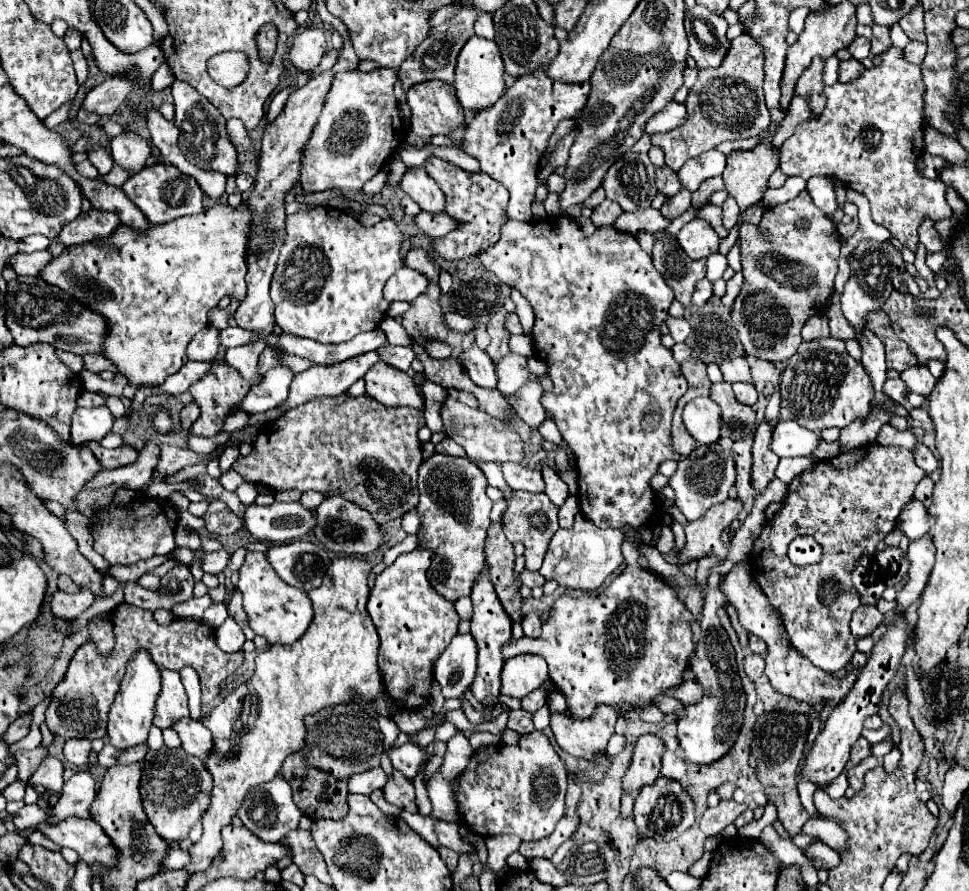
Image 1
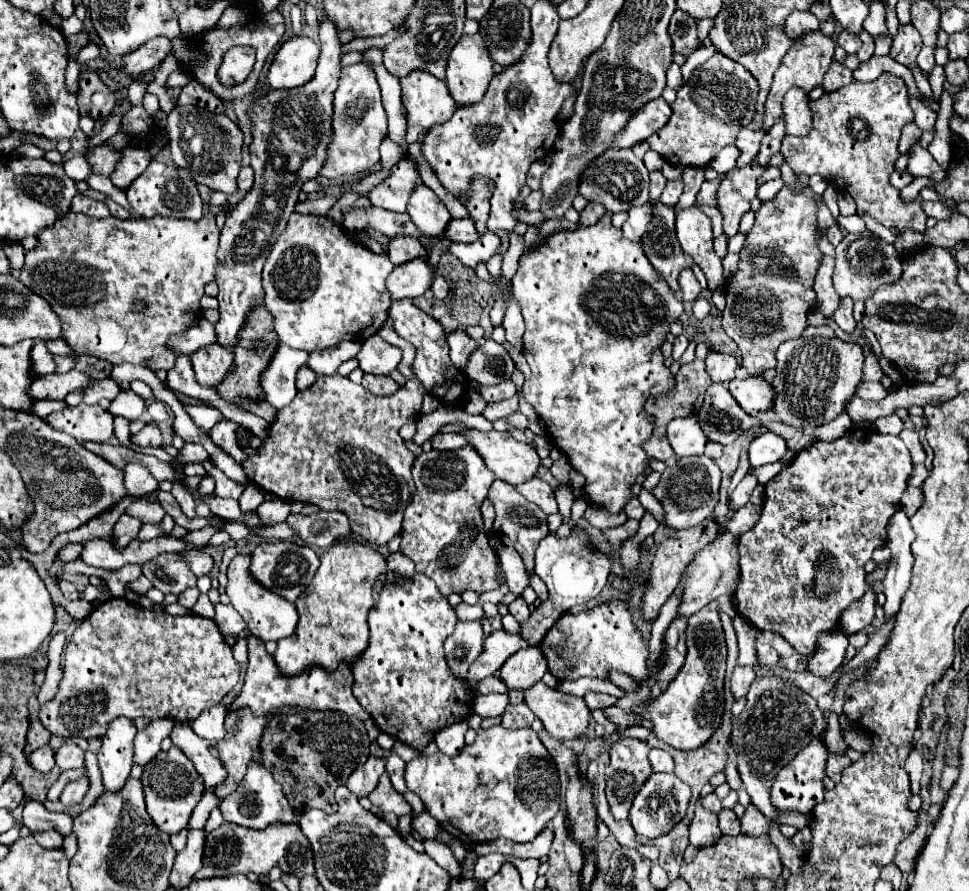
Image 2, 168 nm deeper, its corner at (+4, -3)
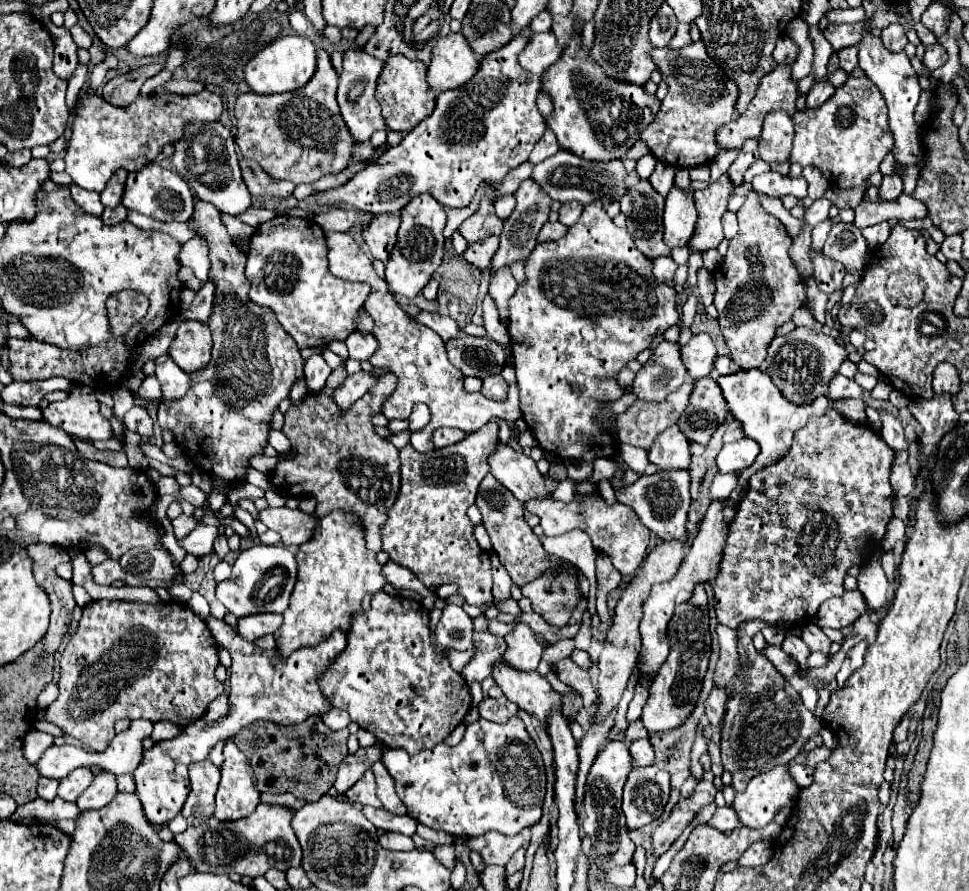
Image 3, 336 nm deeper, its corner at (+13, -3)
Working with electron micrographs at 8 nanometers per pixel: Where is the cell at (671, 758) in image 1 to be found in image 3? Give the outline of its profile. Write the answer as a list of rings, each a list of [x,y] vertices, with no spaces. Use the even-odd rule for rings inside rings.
[[[636,739],[630,743],[630,757],[634,761],[634,765],[646,767],[654,763],[654,755],[652,755],[652,745],[648,743],[648,739]]]

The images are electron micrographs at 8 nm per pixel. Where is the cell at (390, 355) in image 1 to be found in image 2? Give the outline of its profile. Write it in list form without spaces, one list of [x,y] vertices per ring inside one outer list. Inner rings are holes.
[[[371,335],[369,339],[363,341],[357,361],[365,373],[389,375],[401,363],[401,351],[383,341],[379,335]]]

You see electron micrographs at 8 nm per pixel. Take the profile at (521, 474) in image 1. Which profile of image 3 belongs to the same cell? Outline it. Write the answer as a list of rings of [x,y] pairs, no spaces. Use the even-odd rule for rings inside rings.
[[[580,495],[580,499],[572,499],[570,503],[564,501],[552,501],[552,499],[530,499],[524,505],[530,513],[536,513],[540,517],[540,525],[544,529],[544,535],[562,535],[570,529],[582,529],[590,535],[592,545],[596,553],[604,553],[610,557],[612,565],[624,575],[632,575],[644,561],[646,557],[646,547],[648,547],[648,537],[650,531],[644,527],[638,519],[638,515],[632,511],[632,507],[614,503],[608,505],[602,495]]]

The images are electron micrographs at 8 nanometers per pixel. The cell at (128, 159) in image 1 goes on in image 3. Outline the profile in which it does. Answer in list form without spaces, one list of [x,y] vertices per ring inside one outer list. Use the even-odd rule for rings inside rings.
[[[116,171],[116,175],[112,175],[112,179],[108,181],[108,187],[100,193],[104,207],[118,207],[122,203],[122,193],[124,193],[124,183],[126,183],[126,171]]]

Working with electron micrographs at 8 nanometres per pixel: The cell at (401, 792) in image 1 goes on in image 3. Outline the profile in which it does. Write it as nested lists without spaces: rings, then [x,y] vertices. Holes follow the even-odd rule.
[[[368,771],[360,781],[356,781],[356,787],[350,787],[346,797],[354,803],[360,803],[360,805],[372,805],[376,809],[382,807],[380,799],[376,797],[376,781],[374,781],[372,771]]]

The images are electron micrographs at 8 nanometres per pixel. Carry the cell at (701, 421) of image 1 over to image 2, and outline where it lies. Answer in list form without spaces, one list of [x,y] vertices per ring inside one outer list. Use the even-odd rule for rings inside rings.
[[[697,413],[673,419],[667,425],[667,437],[677,457],[701,455],[707,445],[707,435],[701,429]]]

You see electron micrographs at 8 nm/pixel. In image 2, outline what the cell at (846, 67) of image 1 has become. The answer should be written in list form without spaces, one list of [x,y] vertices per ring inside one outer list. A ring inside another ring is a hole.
[[[833,61],[833,67],[829,67],[829,71],[825,73],[823,89],[825,91],[835,91],[835,89],[841,89],[841,87],[845,87],[849,83],[853,83],[853,71],[847,69],[845,65]]]

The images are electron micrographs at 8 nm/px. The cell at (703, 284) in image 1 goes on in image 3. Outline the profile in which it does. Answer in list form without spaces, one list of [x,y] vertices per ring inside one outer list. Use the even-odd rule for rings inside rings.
[[[656,257],[656,259],[652,259],[652,273],[662,283],[668,279],[674,279],[676,263],[672,261],[672,257]]]

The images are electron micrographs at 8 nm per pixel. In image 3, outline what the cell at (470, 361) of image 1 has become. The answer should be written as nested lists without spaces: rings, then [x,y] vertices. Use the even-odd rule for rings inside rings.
[[[422,311],[422,313],[418,313],[418,315],[412,317],[412,319],[418,321],[418,323],[428,325],[430,329],[434,329],[444,341],[446,341],[446,339],[452,339],[452,335],[458,335],[458,333],[460,333],[460,329],[458,329],[458,325],[456,325],[454,319],[442,317],[442,315],[438,315],[438,313]]]

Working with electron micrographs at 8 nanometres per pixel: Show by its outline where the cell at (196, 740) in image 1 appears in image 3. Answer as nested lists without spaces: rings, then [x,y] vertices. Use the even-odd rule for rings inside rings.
[[[204,759],[188,769],[188,777],[190,793],[180,813],[184,817],[204,821],[214,813],[214,795],[220,781],[220,769],[210,759]]]

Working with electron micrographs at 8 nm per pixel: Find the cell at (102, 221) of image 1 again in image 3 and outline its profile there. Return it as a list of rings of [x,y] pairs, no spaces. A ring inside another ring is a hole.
[[[70,185],[70,191],[72,191],[72,199],[84,209],[88,211],[90,215],[96,215],[100,217],[102,211],[104,211],[104,205],[100,203],[100,195],[96,191],[88,191],[88,189],[82,189],[78,185]]]

